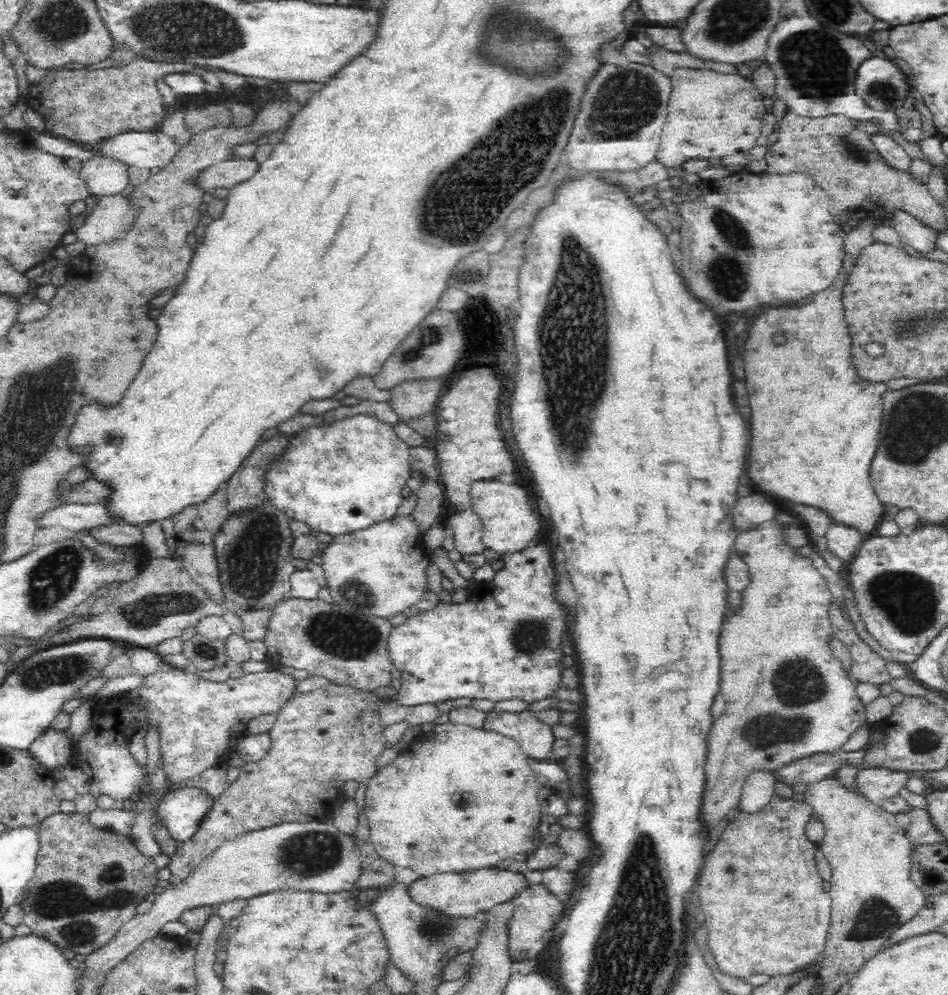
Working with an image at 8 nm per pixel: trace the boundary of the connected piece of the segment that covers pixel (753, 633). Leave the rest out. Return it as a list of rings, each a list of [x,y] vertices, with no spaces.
[[[768,520],[768,522],[763,522],[752,530],[737,531],[733,546],[734,554],[742,558],[749,567],[751,584],[741,593],[742,602],[740,607],[722,624],[722,630],[720,630],[719,649],[722,664],[720,668],[719,692],[726,699],[726,711],[721,718],[714,721],[712,730],[710,730],[706,740],[708,741],[708,752],[706,752],[707,760],[705,764],[706,788],[704,788],[704,796],[702,796],[702,821],[706,821],[710,825],[710,830],[724,820],[731,810],[737,807],[746,775],[752,769],[772,769],[776,772],[795,760],[802,760],[808,758],[808,756],[814,756],[816,753],[838,750],[860,726],[867,724],[865,706],[856,693],[857,682],[852,679],[850,671],[844,669],[842,663],[831,653],[828,647],[830,634],[832,634],[828,612],[831,592],[828,584],[821,576],[821,573],[816,571],[808,557],[798,554],[796,549],[788,548],[783,543],[783,526],[784,524],[780,521]]]

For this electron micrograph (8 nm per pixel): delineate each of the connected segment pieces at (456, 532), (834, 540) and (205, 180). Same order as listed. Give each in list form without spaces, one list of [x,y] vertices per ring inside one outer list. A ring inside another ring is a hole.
[[[462,511],[442,519],[444,529],[452,528],[455,549],[461,556],[480,554],[486,550],[483,545],[483,524],[474,512]]]
[[[840,523],[831,524],[825,532],[825,537],[827,550],[843,562],[854,557],[857,549],[865,541],[865,536],[859,530]]]
[[[244,157],[232,158],[224,162],[216,163],[206,168],[200,176],[198,183],[207,194],[211,188],[224,187],[230,189],[258,172],[260,164],[256,160]]]

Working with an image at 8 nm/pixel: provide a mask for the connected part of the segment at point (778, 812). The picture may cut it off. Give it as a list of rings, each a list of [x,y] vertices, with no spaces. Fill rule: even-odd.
[[[774,792],[768,804],[756,812],[748,813],[748,811],[739,810],[738,814],[726,824],[724,832],[718,836],[716,844],[705,857],[699,885],[696,886],[696,894],[700,898],[706,930],[708,930],[708,948],[712,951],[722,974],[742,979],[748,979],[754,974],[764,974],[769,977],[792,974],[822,957],[831,924],[831,898],[829,892],[824,892],[824,882],[818,876],[818,868],[816,868],[816,852],[818,852],[819,845],[806,836],[806,824],[810,822],[812,813],[812,807],[806,801],[798,802],[792,797],[782,797]]]

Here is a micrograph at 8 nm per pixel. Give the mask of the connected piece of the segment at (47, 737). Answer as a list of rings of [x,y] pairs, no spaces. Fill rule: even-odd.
[[[48,727],[36,737],[27,750],[42,766],[57,775],[58,768],[69,762],[71,747],[66,731]]]

